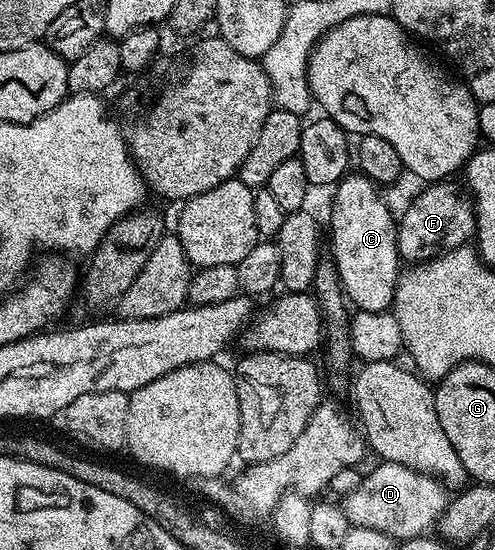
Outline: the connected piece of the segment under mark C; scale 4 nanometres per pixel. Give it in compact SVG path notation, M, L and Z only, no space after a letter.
M352 171L344 176L335 186L334 192L336 194L332 197L332 250L330 250L330 256L336 264L345 298L353 306L356 304L355 308L360 311L383 313L391 310L396 300L396 287L402 276L402 262L396 242L397 218L393 217L388 202L382 196L376 182L371 181L359 171Z

